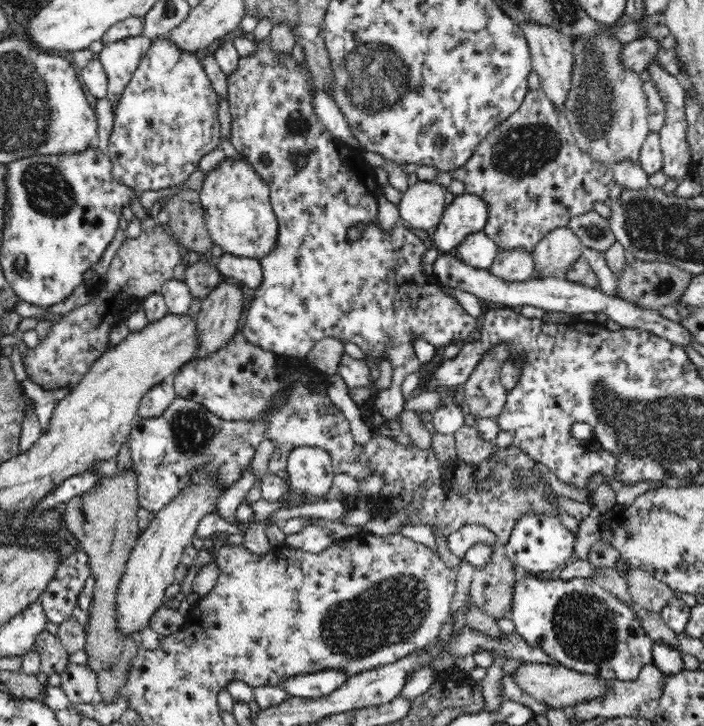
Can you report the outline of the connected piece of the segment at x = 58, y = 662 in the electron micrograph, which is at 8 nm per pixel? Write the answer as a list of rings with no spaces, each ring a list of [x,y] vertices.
[[[44,630],[37,634],[34,644],[33,650],[36,650],[40,656],[41,672],[51,675],[60,674],[66,670],[70,654],[66,653],[57,635]]]

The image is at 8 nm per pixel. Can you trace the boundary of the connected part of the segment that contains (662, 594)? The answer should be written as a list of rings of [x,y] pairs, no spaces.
[[[630,566],[624,577],[636,608],[660,613],[673,597],[673,589],[643,568]]]

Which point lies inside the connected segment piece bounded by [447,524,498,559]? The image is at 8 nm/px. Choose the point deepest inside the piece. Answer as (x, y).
(459, 541)

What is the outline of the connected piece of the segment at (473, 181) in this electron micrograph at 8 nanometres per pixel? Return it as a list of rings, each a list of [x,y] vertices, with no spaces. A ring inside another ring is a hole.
[[[542,88],[529,90],[520,108],[495,126],[468,162],[451,173],[452,178],[464,183],[466,193],[475,194],[487,202],[489,211],[483,231],[498,248],[526,249],[528,252],[532,252],[551,230],[566,227],[572,216],[594,210],[596,202],[607,203],[610,183],[615,180],[613,165],[596,162],[580,150],[567,116],[550,101]]]

